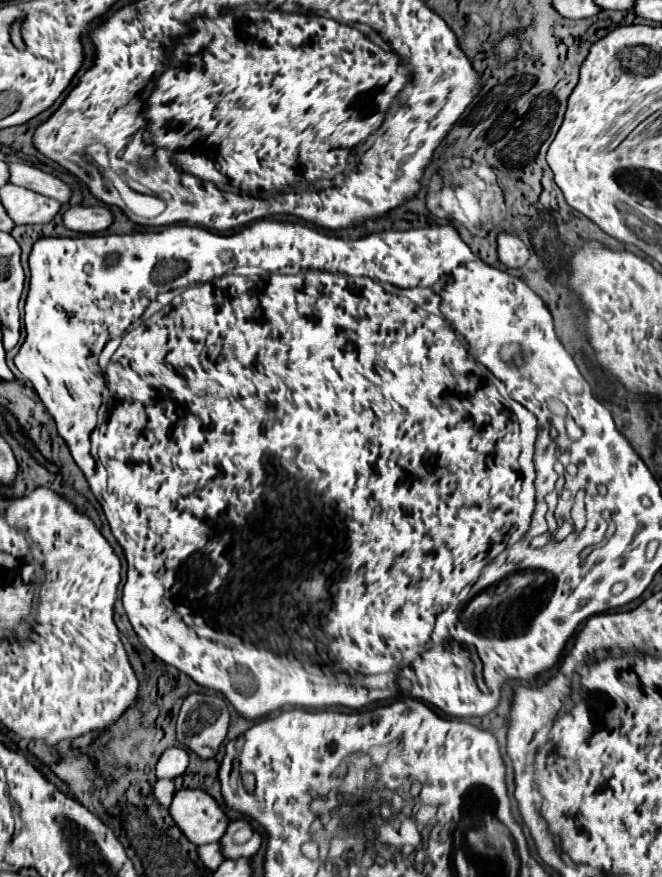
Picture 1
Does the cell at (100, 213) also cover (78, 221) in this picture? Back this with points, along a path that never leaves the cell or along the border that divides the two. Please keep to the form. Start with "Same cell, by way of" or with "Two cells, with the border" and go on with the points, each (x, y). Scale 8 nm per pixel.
Same cell, by way of (95, 220)

